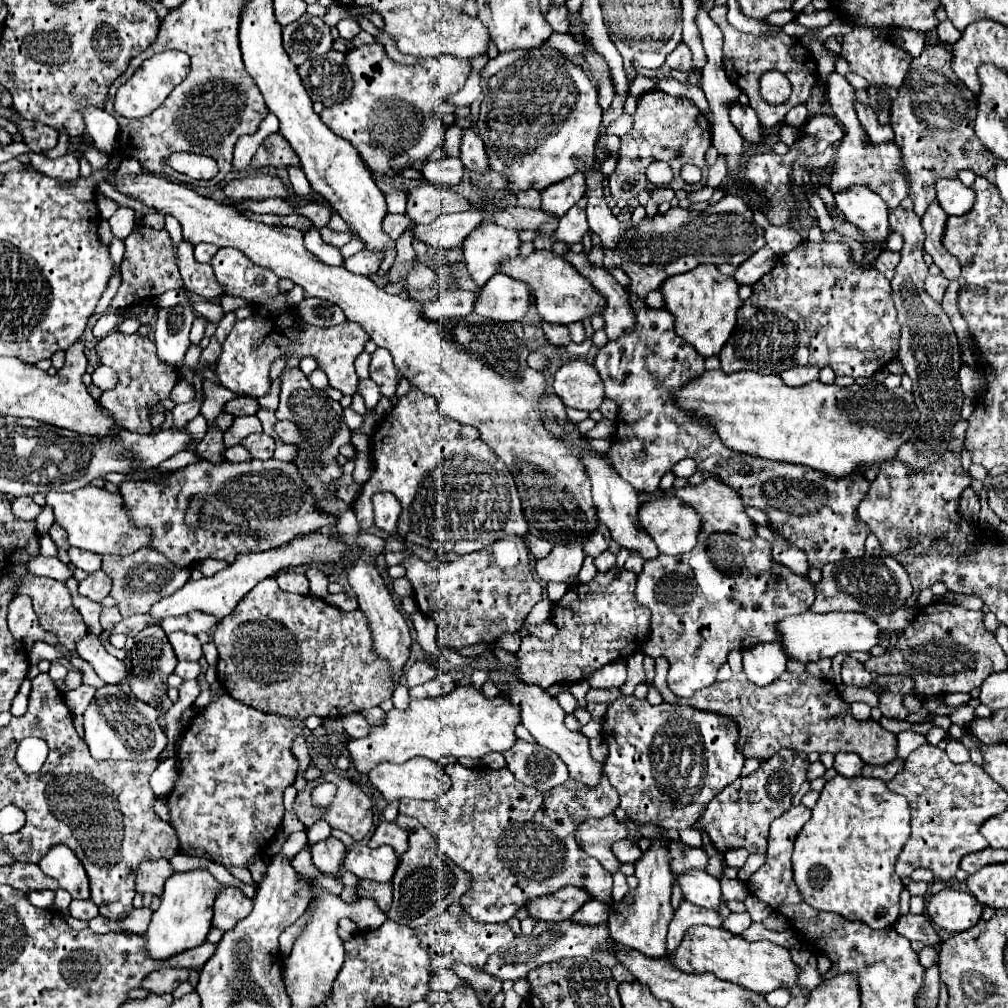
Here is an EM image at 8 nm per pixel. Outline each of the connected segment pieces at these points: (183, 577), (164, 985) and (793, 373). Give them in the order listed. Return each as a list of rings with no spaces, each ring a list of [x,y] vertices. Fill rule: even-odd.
[[[141,548],[133,554],[127,554],[127,556],[105,554],[101,568],[113,580],[111,596],[115,598],[117,608],[123,618],[133,616],[133,614],[147,614],[149,608],[157,600],[173,594],[189,580],[187,568],[175,568],[173,564],[169,564],[169,560],[165,560],[165,556],[161,556],[159,552],[153,552],[149,548]]]
[[[159,968],[159,970],[151,972],[151,976],[145,978],[143,988],[149,992],[155,992],[155,994],[173,992],[181,982],[187,982],[187,978],[193,970],[199,970],[199,968]]]
[[[805,366],[805,368],[789,368],[785,372],[781,372],[781,378],[785,380],[785,384],[789,386],[803,386],[809,384],[813,380],[819,380],[819,368],[815,366]]]

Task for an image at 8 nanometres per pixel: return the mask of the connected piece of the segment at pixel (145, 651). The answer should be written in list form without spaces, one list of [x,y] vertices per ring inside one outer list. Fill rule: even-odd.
[[[149,626],[141,630],[135,636],[135,646],[131,648],[131,674],[129,674],[131,694],[141,702],[159,708],[159,704],[167,694],[167,678],[173,674],[175,664],[177,664],[177,656],[167,640],[167,634],[159,626]]]

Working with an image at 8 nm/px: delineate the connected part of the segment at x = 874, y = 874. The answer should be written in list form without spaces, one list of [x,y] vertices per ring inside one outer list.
[[[835,776],[825,784],[813,808],[811,820],[801,828],[793,852],[793,876],[803,900],[827,912],[837,912],[847,920],[861,920],[871,928],[893,926],[899,918],[901,878],[895,876],[895,860],[911,836],[911,808],[905,796],[893,794],[879,778]]]

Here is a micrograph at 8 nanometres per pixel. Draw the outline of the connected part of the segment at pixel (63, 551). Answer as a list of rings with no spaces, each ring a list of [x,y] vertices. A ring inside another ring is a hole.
[[[53,524],[53,526],[51,526],[49,536],[51,536],[51,540],[57,544],[57,548],[59,548],[59,560],[61,560],[61,562],[65,562],[65,564],[69,564],[69,556],[67,556],[69,544],[65,544],[65,534],[61,532],[61,528],[57,528],[57,524]]]

